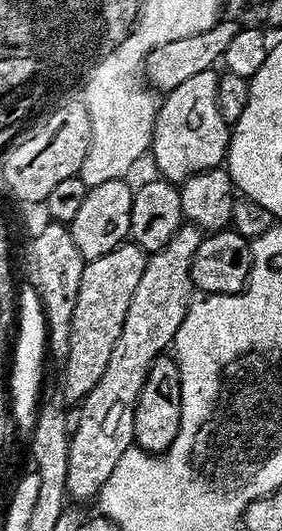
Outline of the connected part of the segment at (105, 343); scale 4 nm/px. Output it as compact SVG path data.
M128 240L123 246L114 248L114 252L106 252L106 256L98 256L98 260L85 265L82 284L78 284L78 304L74 304L74 316L70 324L68 354L62 360L64 371L60 374L60 390L64 393L65 403L82 403L101 379L148 259L149 255L143 248Z

